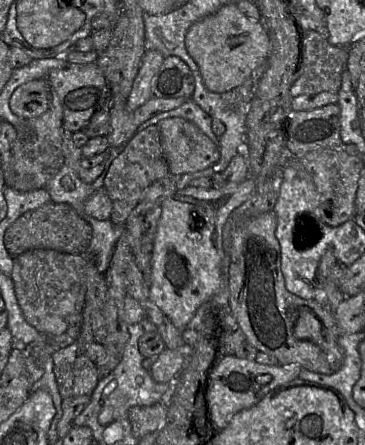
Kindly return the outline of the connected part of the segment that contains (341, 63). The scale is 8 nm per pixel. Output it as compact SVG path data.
M306 31L303 71L291 88L292 97L322 92L338 94L348 59L348 47L334 46L317 31Z

